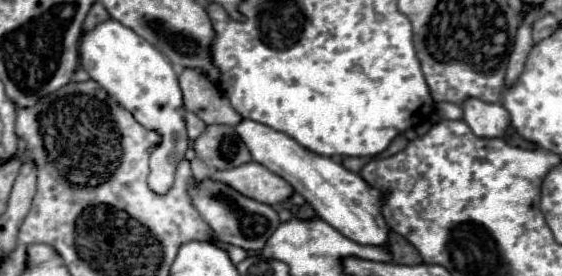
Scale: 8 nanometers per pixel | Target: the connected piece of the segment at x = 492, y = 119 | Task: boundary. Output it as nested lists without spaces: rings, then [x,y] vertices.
[[[471,98],[463,104],[463,120],[479,138],[501,138],[509,126],[509,112],[501,104]]]

